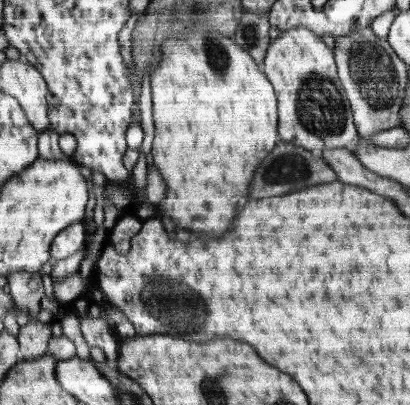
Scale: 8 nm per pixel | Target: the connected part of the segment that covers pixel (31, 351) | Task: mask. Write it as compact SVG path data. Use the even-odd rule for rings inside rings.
M51 320L22 322L17 335L22 359L34 360L47 352L48 340L52 337Z

